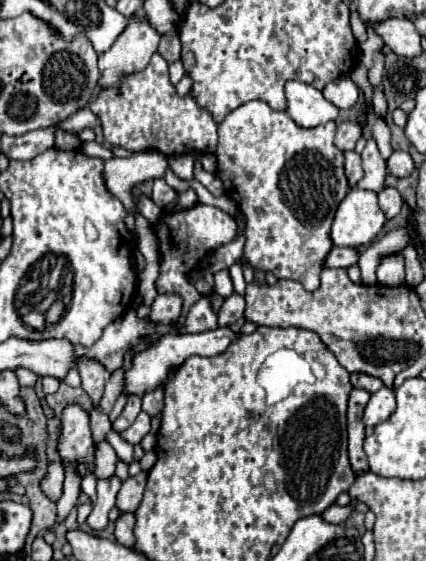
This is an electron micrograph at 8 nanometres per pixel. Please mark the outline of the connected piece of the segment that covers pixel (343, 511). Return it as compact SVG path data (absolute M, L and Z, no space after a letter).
M351 499L349 501L349 505L331 505L329 509L325 509L323 511L323 517L327 517L327 521L335 521L335 523L345 523L347 521L347 517L355 511L355 507L357 507L357 499Z

